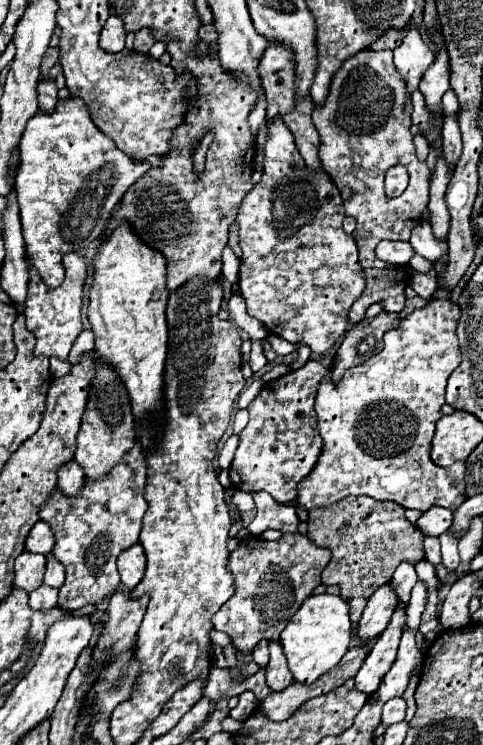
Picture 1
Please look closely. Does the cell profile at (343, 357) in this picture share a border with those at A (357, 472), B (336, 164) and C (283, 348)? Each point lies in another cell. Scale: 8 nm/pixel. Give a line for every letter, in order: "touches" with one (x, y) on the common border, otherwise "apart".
A: touches (366, 359)
B: touches (390, 311)
C: apart

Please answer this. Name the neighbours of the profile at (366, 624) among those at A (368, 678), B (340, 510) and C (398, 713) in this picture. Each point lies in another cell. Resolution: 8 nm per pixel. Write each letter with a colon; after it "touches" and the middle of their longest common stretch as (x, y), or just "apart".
A: touches (388, 623)
B: touches (368, 599)
C: apart

